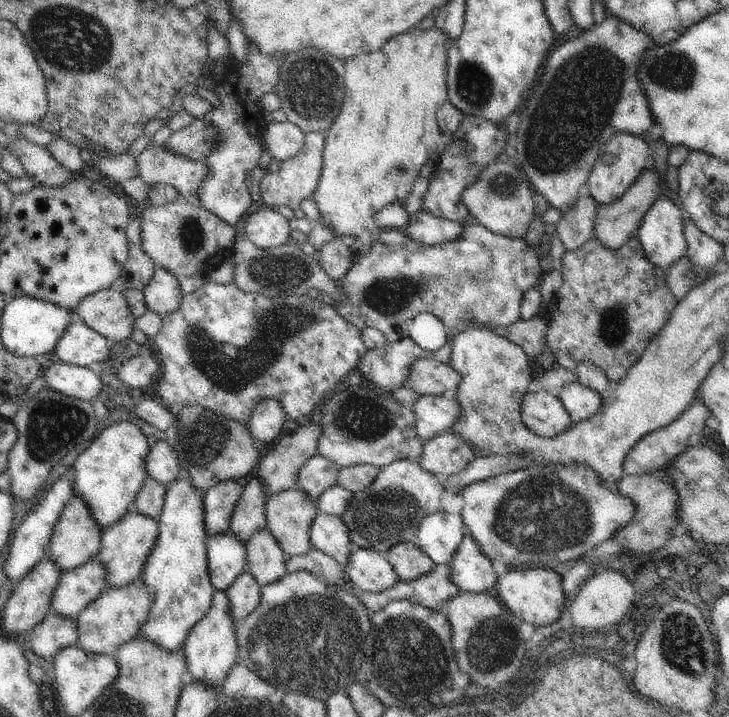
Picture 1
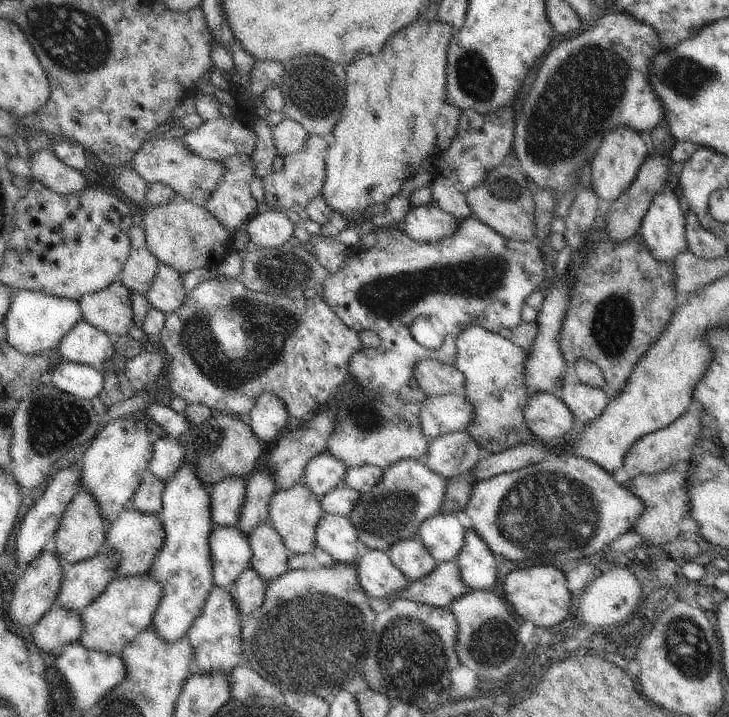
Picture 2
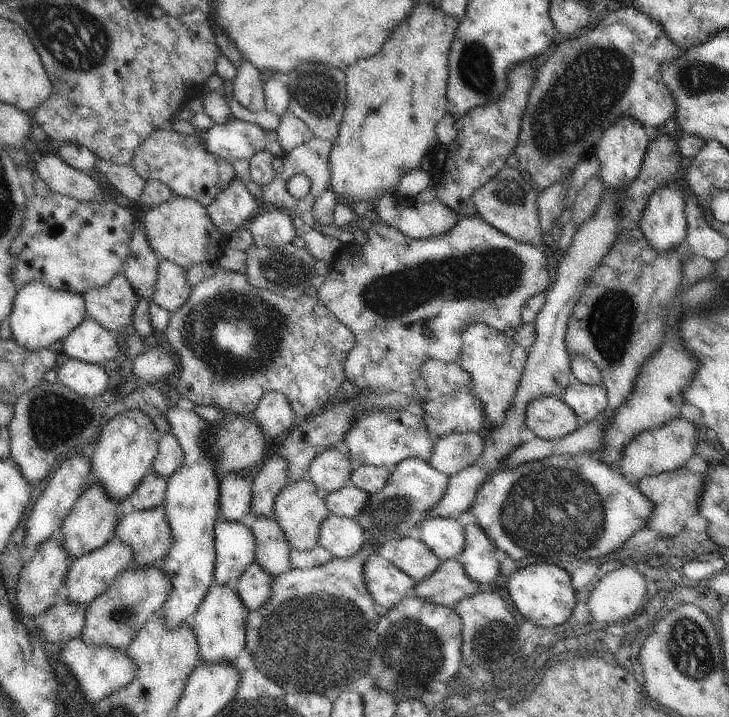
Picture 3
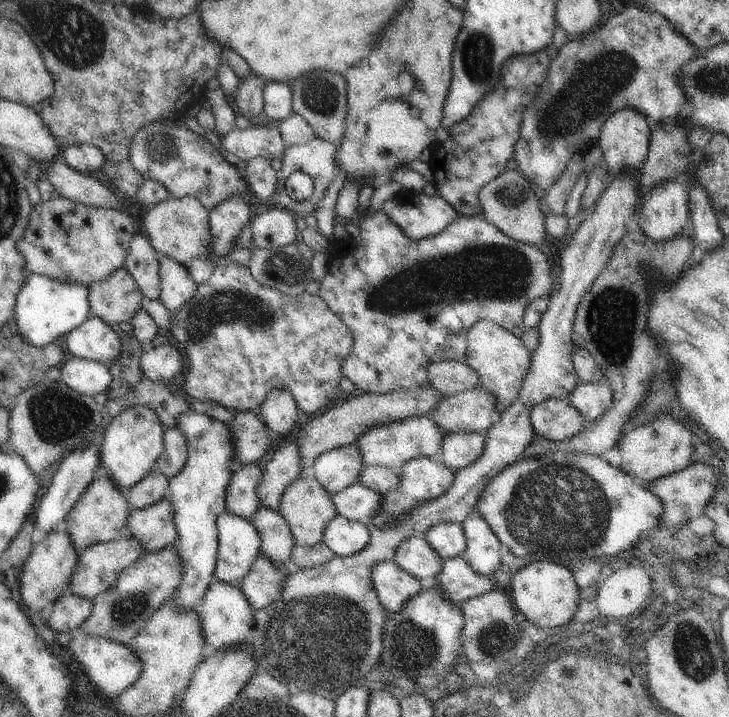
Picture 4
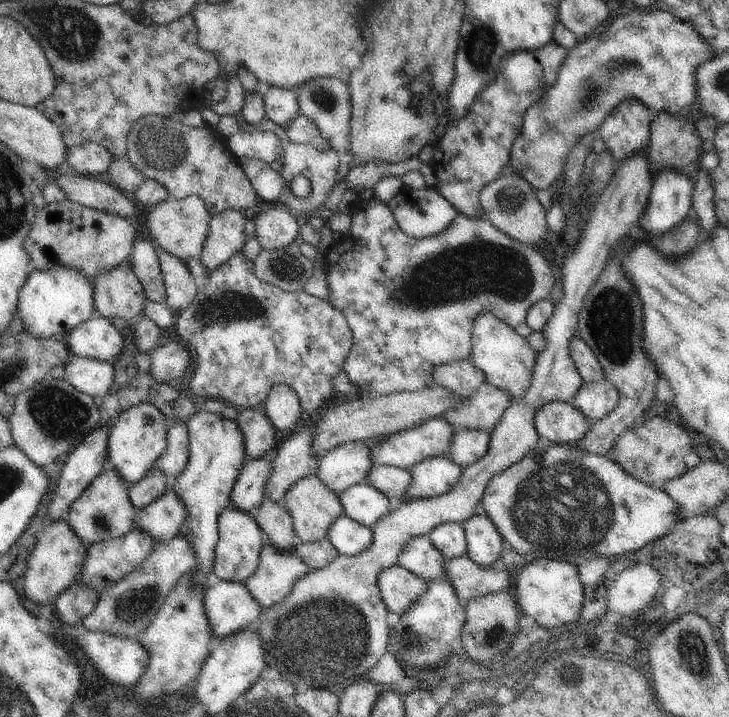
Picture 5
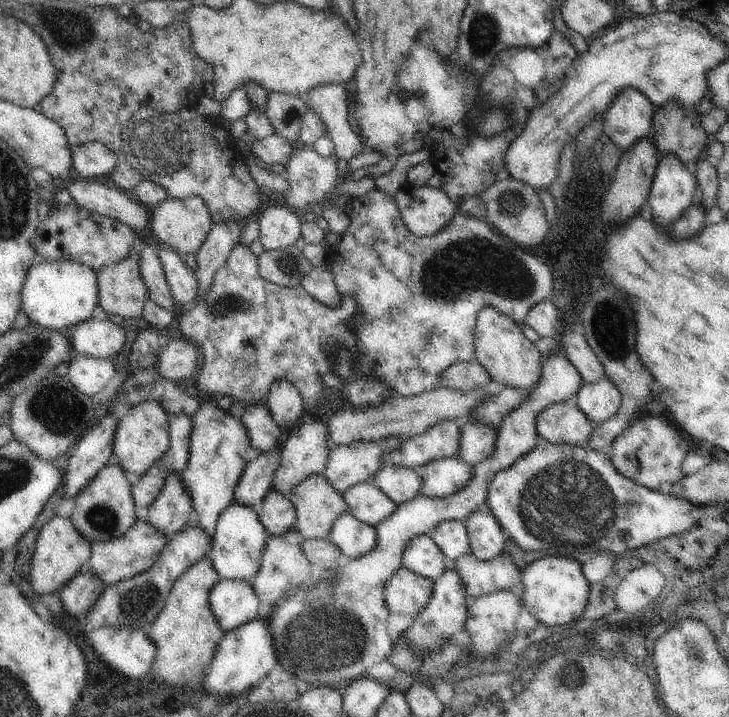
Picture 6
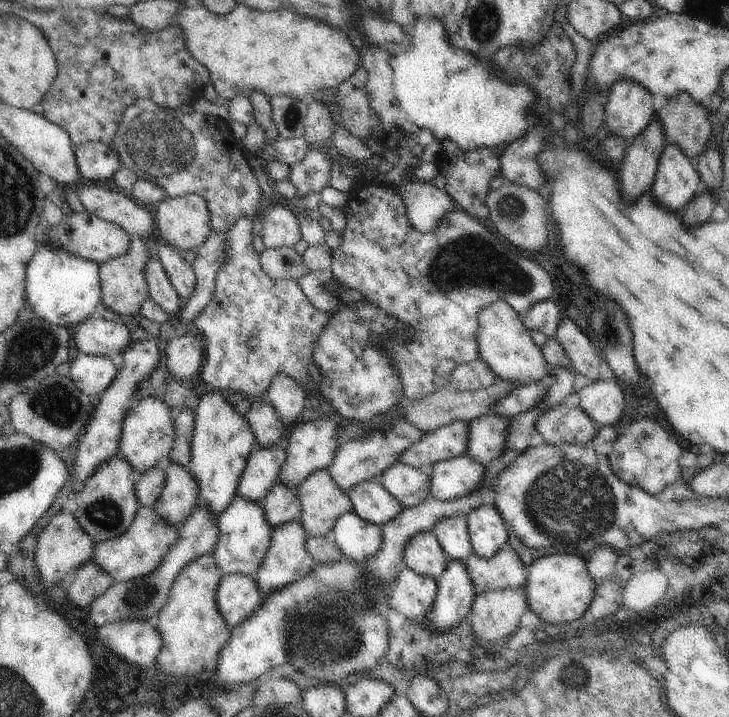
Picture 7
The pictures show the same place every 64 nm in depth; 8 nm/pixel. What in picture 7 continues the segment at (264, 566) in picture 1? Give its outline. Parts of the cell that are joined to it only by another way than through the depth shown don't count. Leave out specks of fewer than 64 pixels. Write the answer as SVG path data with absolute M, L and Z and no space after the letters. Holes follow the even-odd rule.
M278 480L266 495L262 506L266 514L266 522L273 529L299 520L302 506L298 498L298 486L288 488L284 482Z

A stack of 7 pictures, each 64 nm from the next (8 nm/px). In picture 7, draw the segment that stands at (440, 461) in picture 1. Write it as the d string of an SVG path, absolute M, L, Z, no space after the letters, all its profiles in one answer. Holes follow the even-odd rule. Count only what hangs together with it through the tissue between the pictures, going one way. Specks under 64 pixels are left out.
M492 412L473 420L468 436L468 456L484 467L496 462L506 450L506 432L510 422L512 417Z

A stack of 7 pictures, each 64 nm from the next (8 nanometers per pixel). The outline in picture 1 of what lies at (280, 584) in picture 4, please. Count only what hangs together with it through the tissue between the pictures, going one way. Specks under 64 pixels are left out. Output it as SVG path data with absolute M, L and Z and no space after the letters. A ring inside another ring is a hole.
M248 571L242 573L225 592L226 598L230 602L230 616L236 627L260 606L262 586Z

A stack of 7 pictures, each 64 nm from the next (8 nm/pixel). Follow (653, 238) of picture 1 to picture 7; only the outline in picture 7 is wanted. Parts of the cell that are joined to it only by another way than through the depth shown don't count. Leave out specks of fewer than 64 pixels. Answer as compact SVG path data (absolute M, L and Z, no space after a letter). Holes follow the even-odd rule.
M667 144L660 156L652 198L670 212L684 208L701 190L700 174L689 159L674 144Z

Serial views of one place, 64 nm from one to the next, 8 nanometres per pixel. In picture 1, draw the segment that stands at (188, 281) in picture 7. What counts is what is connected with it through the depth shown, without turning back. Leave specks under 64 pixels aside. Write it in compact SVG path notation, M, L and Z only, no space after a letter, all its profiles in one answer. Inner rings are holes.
M164 268L156 269L143 293L147 310L158 312L163 317L176 312L184 297L178 277Z

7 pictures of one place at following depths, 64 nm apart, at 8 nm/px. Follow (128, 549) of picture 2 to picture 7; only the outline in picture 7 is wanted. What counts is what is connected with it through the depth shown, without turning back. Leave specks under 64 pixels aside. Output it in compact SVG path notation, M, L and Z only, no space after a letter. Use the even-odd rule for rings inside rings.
M169 462L160 498L152 505L156 514L172 526L181 526L197 507L198 482L182 464Z

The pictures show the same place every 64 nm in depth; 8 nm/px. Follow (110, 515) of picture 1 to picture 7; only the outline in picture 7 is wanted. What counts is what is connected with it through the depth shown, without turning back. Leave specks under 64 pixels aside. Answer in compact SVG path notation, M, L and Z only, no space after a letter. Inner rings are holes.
M150 396L132 407L124 418L122 436L118 454L130 462L136 472L146 472L167 458L176 440L176 411L170 408L162 398Z

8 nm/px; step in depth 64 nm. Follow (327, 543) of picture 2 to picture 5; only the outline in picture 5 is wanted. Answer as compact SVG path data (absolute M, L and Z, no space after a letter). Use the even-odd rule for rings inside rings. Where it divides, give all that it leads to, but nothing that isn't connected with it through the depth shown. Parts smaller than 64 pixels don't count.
M340 515L328 529L327 536L339 555L358 556L372 546L373 532L350 516Z

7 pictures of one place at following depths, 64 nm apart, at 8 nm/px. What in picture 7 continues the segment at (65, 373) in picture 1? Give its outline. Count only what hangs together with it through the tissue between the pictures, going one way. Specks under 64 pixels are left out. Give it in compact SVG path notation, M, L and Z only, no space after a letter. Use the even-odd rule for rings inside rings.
M80 353L70 364L70 378L88 394L99 396L117 376L117 369L110 357Z

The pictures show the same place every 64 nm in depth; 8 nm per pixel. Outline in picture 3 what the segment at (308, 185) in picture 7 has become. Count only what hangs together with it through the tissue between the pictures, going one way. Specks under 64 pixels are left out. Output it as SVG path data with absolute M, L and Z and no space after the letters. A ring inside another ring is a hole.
M312 137L310 140L303 142L300 146L296 146L294 150L285 153L283 158L283 168L282 172L276 173L272 184L268 184L263 190L262 198L272 204L272 206L277 206L278 208L284 210L285 212L292 212L298 214L306 214L306 212L311 212L312 207L316 199L330 186L330 179L332 178L332 172L330 172L330 153L334 148L334 141L324 140L320 137ZM296 174L304 174L310 178L310 194L304 198L304 200L296 200L290 192L288 192L287 184L288 180Z

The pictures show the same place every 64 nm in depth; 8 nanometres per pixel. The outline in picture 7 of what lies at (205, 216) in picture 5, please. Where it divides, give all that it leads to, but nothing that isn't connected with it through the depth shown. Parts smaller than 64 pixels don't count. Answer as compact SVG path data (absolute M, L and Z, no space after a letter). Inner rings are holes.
M198 194L168 197L153 213L160 236L182 253L200 248L213 232L207 200Z

